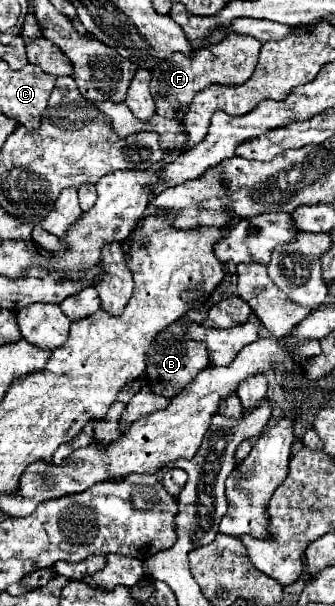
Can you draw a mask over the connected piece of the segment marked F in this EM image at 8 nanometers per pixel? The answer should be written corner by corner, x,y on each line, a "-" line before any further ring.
228,34
220,44
196,50
192,58
186,58
184,54
170,56
154,70
152,82
150,82
150,92
156,104
156,114
170,118
170,120
182,120
186,108
190,106
192,98
200,90
212,84
224,84
224,86
244,84
252,76
258,64
260,48
262,48
262,42
254,40
252,36

